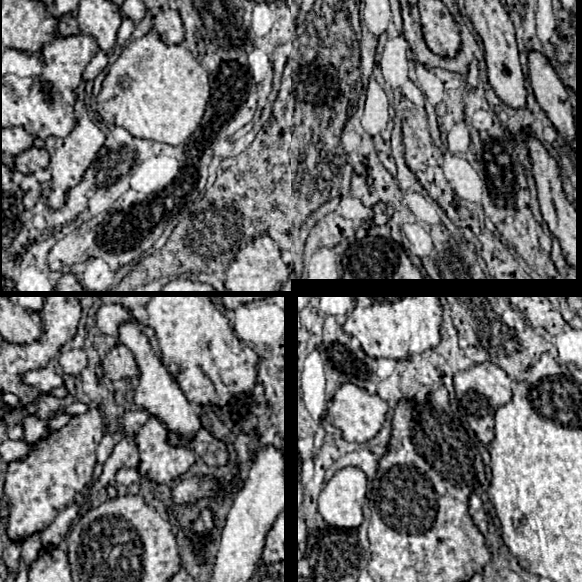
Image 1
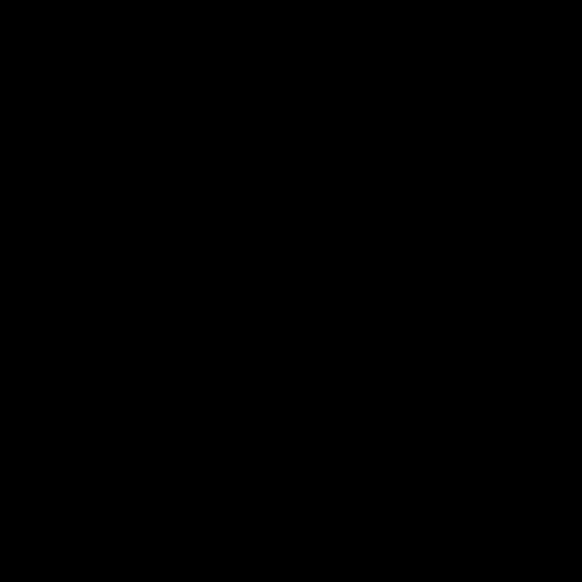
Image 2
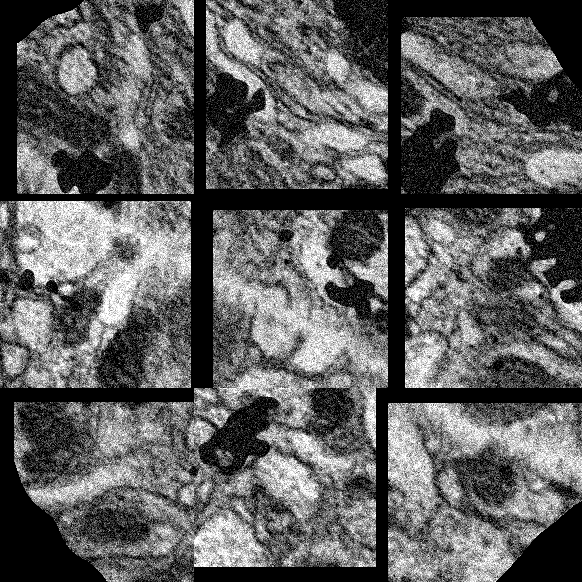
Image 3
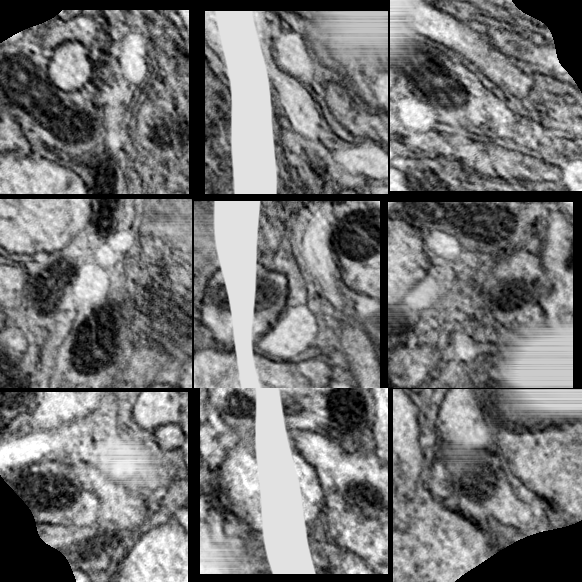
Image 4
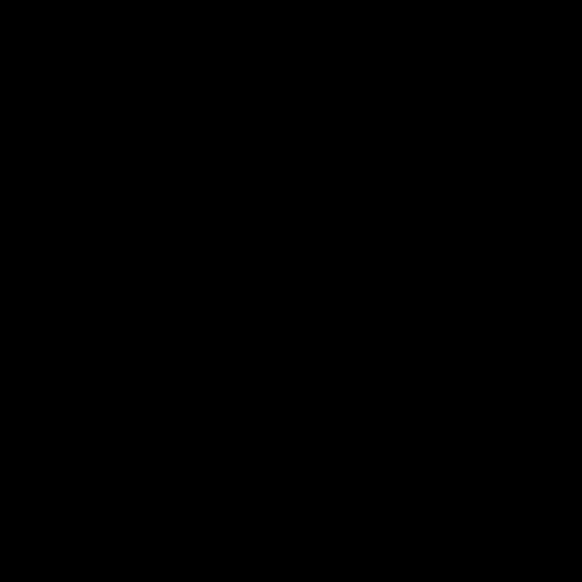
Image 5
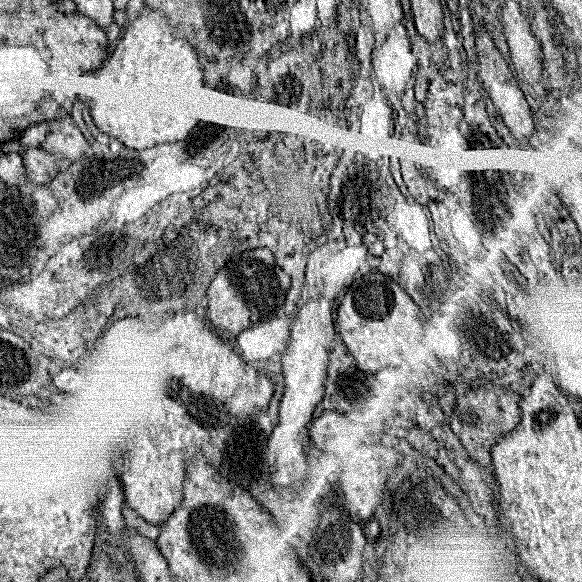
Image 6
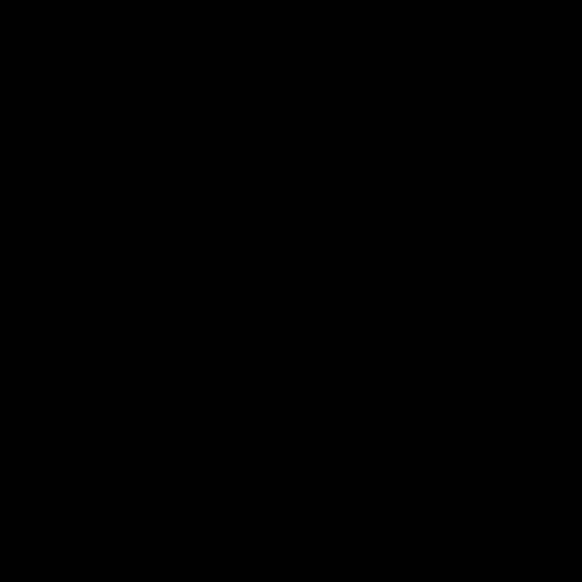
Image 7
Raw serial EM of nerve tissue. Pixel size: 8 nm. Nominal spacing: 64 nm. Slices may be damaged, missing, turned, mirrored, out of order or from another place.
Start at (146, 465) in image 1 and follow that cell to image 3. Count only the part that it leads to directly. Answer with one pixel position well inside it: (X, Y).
(290, 484)

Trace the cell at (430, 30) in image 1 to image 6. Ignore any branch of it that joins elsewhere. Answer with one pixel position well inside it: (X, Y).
(427, 9)

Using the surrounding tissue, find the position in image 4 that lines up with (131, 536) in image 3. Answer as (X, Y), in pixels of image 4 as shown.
(57, 503)

